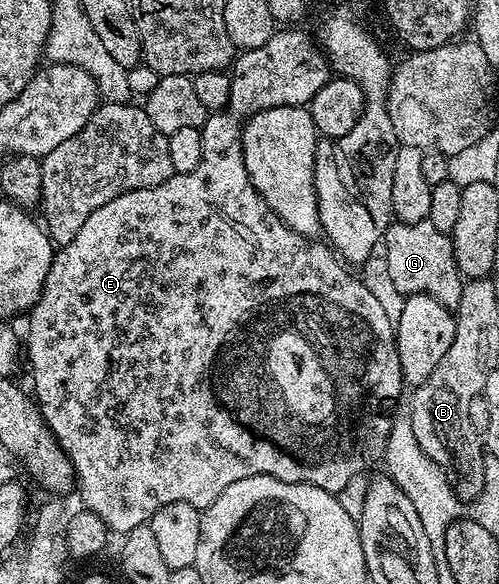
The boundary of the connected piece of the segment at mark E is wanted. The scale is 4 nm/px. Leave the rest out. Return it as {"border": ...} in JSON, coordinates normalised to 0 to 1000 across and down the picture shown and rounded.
{"border":[[[557,50],[551,51],[545,63],[537,63],[537,70],[529,70],[529,77],[521,77],[521,84],[483,89],[465,110],[461,158],[457,159],[453,182],[441,190],[415,195],[413,212],[401,221],[405,226],[401,235],[401,283],[393,283],[393,289],[385,289],[385,296],[349,298],[341,307],[329,310],[327,315],[313,317],[309,322],[277,322],[271,327],[253,329],[244,336],[232,337],[230,342],[216,344],[200,358],[192,358],[176,372],[168,385],[160,387],[144,414],[132,423],[116,423],[110,428],[108,445],[96,461],[96,474],[88,481],[88,495],[80,502],[68,527],[56,534],[60,562],[54,563],[52,574],[48,567],[48,601],[50,606],[52,601],[60,606],[60,628],[68,634],[66,682],[76,692],[76,699],[84,702],[84,712],[94,728],[98,728],[100,738],[114,748],[118,762],[124,764],[128,776],[144,789],[152,822],[152,848],[164,853],[162,866],[170,873],[182,875],[192,885],[200,885],[200,892],[208,892],[214,911],[228,913],[228,909],[236,909],[234,914],[238,918],[253,916],[265,906],[273,906],[273,899],[299,896],[305,884],[313,878],[313,872],[321,872],[329,865],[345,865],[345,858],[369,858],[377,865],[399,872],[421,868],[425,858],[433,858],[433,851],[441,851],[441,844],[449,844],[449,837],[457,837],[457,830],[465,830],[465,824],[481,824],[489,817],[535,813],[561,824],[633,830],[651,841],[685,844],[685,839],[739,796],[741,786],[754,784],[756,779],[760,784],[774,771],[778,741],[786,735],[794,716],[790,688],[804,680],[806,668],[810,668],[798,592],[790,582],[792,555],[778,550],[778,536],[770,536],[770,527],[762,524],[762,515],[754,515],[749,503],[737,502],[737,495],[725,486],[723,476],[715,469],[699,471],[691,464],[695,459],[681,449],[679,438],[651,414],[615,413],[607,404],[595,402],[583,389],[571,389],[551,372],[541,353],[525,342],[517,334],[515,324],[505,317],[493,286],[481,283],[481,247],[485,243],[489,207],[499,205],[501,199],[511,197],[513,192],[533,190],[541,183],[613,183],[625,173],[625,166],[633,166],[633,159],[641,159],[647,146],[665,134],[665,116],[651,92],[643,86],[633,84],[625,67],[623,74],[619,63],[605,53],[565,53],[565,50]]]}

